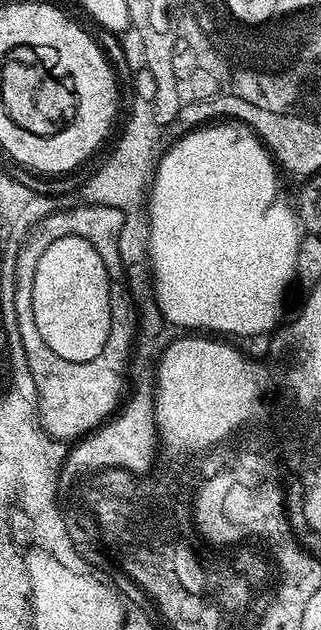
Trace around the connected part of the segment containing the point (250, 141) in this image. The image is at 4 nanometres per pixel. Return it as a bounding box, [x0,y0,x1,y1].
[149,122,301,336]

